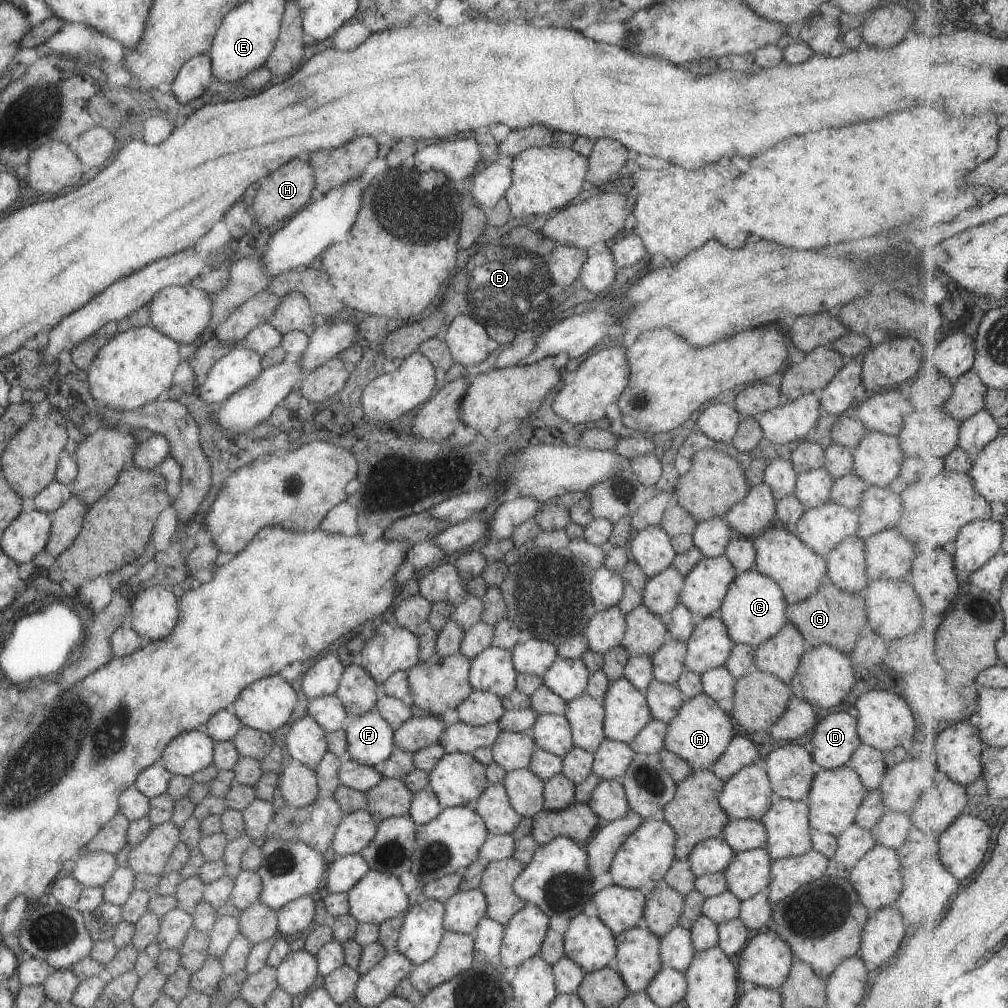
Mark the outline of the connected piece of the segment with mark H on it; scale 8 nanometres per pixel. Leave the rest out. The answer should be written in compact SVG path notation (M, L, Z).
M293 158L279 166L275 172L267 174L261 182L259 188L253 196L251 204L252 223L257 223L263 228L271 228L281 222L287 221L293 214L301 211L314 197L314 175L307 160Z

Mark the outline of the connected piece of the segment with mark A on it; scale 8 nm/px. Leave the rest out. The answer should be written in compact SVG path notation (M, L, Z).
M701 692L693 698L686 699L679 706L677 715L667 723L662 749L685 760L692 770L697 771L697 768L703 770L720 758L723 750L734 736L734 728L729 716L719 708L715 701Z

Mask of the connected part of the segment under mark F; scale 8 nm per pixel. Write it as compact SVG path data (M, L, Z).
M345 665L339 678L334 696L345 710L346 720L344 736L347 742L346 754L352 762L375 767L384 762L393 751L393 730L376 711L373 710L375 700L378 698L379 686L371 679L360 666Z

